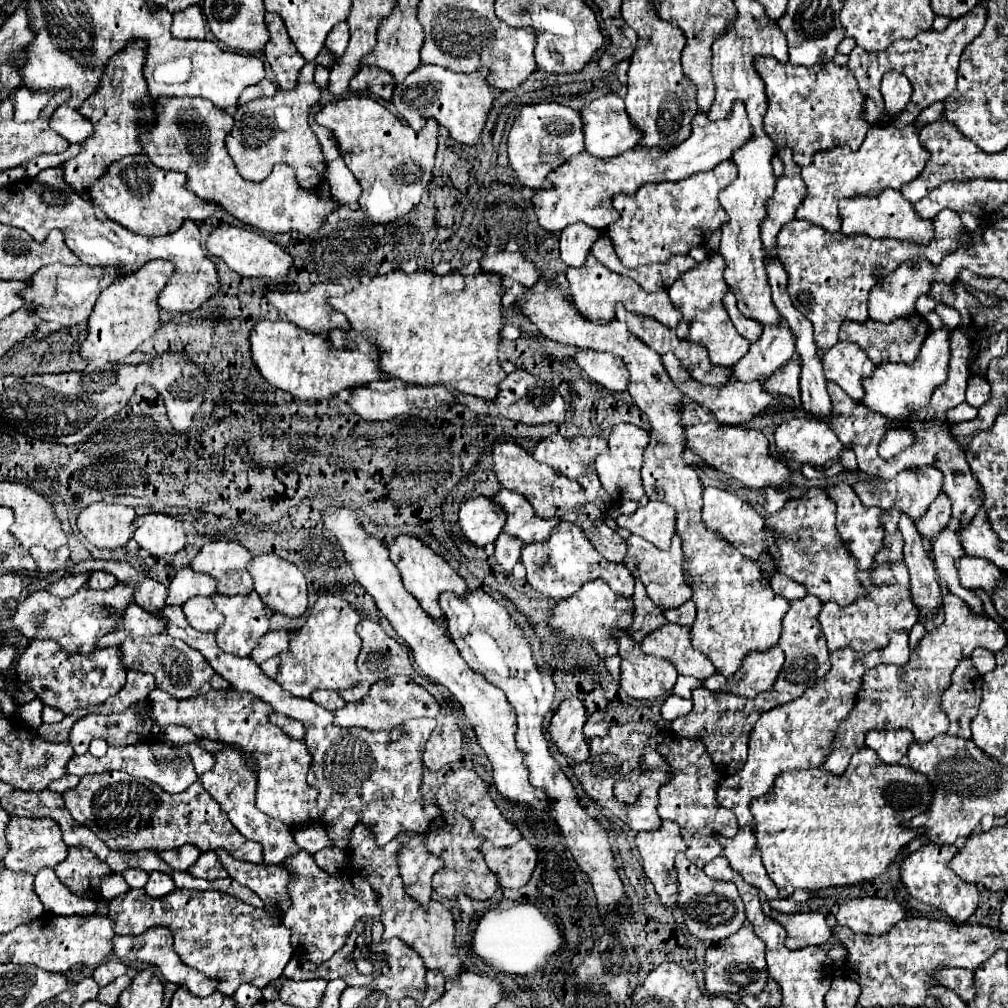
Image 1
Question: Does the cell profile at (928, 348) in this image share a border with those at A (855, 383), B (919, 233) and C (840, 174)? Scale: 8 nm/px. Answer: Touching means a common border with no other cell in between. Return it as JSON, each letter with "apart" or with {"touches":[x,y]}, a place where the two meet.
{"A":{"touches":[863,384]},"B":"apart","C":"apart"}

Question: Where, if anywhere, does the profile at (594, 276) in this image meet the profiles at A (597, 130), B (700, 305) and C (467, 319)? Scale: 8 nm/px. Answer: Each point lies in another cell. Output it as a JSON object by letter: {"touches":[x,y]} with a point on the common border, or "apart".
{"A":"apart","B":{"touches":[675,307]},"C":"apart"}

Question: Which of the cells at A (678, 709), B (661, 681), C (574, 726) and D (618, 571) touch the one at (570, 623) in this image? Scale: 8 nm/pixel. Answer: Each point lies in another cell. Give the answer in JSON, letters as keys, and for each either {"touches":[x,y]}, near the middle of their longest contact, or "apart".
{"A":"apart","B":{"touches":[617,639]},"C":"apart","D":{"touches":[592,581]}}

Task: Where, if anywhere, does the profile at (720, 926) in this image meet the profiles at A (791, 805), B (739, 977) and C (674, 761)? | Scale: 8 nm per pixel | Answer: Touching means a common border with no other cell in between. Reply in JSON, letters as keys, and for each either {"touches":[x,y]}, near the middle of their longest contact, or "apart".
{"A":"apart","B":{"touches":[728,935]},"C":{"touches":[691,862]}}

